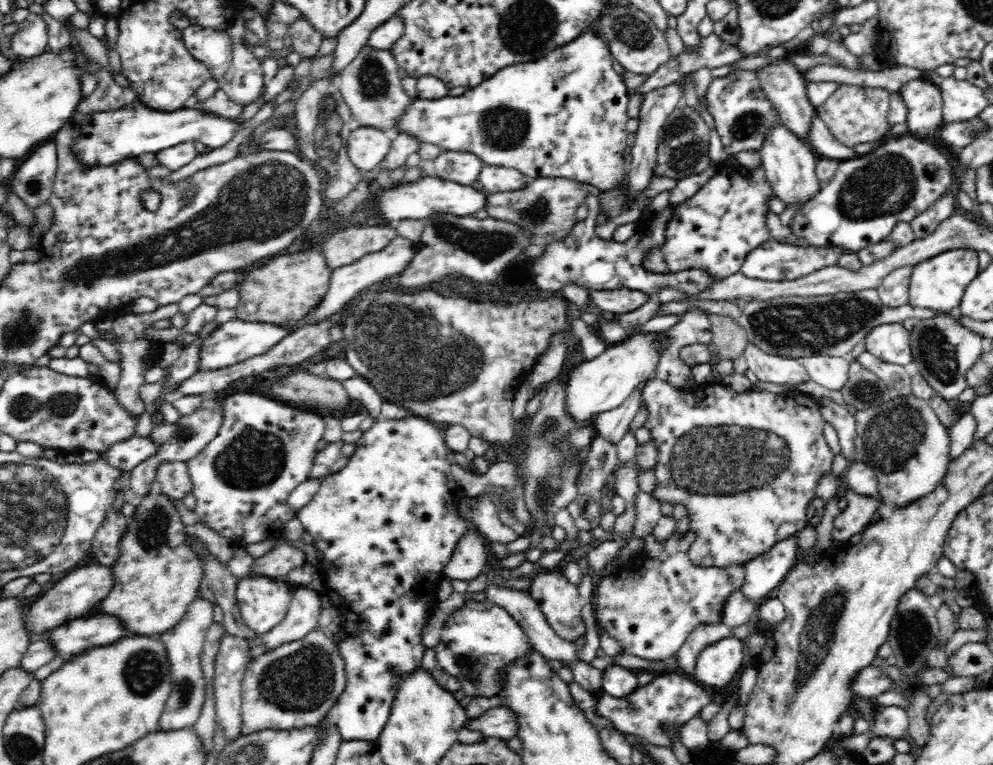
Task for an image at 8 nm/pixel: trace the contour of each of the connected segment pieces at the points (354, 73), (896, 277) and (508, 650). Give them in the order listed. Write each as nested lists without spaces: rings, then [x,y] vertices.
[[[366,44],[354,58],[344,72],[338,76],[338,86],[346,105],[354,113],[361,126],[373,127],[389,131],[396,118],[406,110],[414,99],[410,98],[402,88],[401,78],[398,75],[396,60],[390,51],[378,51]]]
[[[913,265],[901,266],[882,278],[877,293],[885,308],[896,310],[909,302],[909,282],[912,271]]]
[[[466,600],[461,607],[448,613],[440,637],[440,643],[433,648],[437,666],[450,676],[463,680],[463,693],[472,697],[479,694],[496,696],[496,692],[500,692],[500,668],[531,650],[524,632],[510,613],[488,600]]]

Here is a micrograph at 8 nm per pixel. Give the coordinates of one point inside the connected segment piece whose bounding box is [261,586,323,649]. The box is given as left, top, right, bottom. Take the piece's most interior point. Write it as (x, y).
(302, 617)

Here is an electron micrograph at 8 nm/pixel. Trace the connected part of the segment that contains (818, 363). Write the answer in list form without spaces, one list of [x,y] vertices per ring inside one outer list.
[[[815,354],[801,358],[801,363],[808,371],[809,378],[828,390],[842,390],[848,382],[849,357],[826,356]]]

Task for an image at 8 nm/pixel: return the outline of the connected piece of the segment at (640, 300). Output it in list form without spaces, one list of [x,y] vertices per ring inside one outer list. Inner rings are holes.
[[[616,289],[616,290],[588,290],[590,301],[594,308],[600,312],[621,314],[642,308],[644,304],[652,302],[655,296],[641,290]]]

